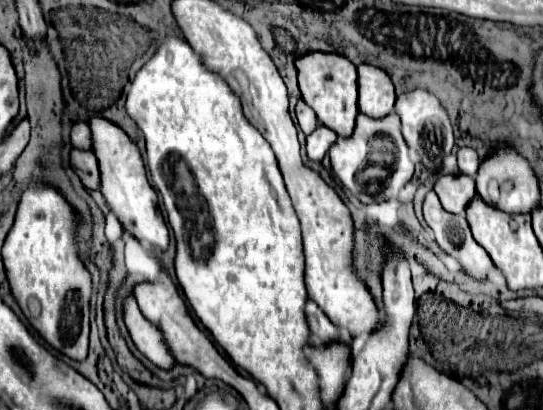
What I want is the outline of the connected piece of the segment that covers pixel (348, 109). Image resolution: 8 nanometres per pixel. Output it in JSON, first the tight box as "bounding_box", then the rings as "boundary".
{"bounding_box":[296,52,358,138],"boundary":[[[312,52],[304,58],[296,60],[298,68],[298,84],[304,102],[316,112],[316,118],[326,128],[332,128],[340,138],[348,138],[354,132],[356,116],[358,116],[358,72],[356,66],[338,54]]]}

